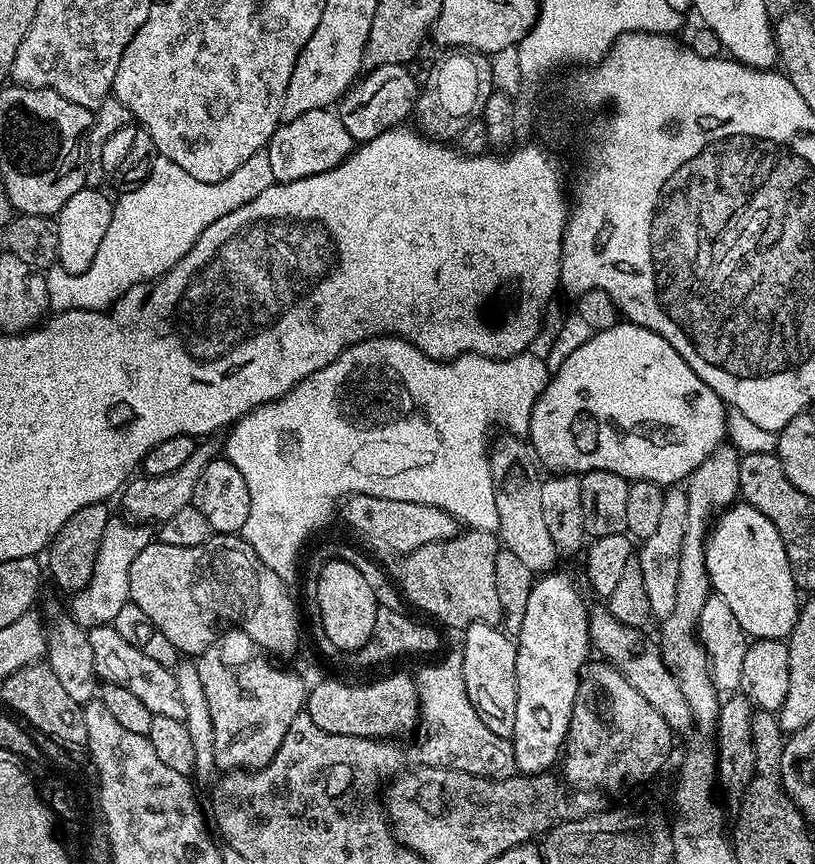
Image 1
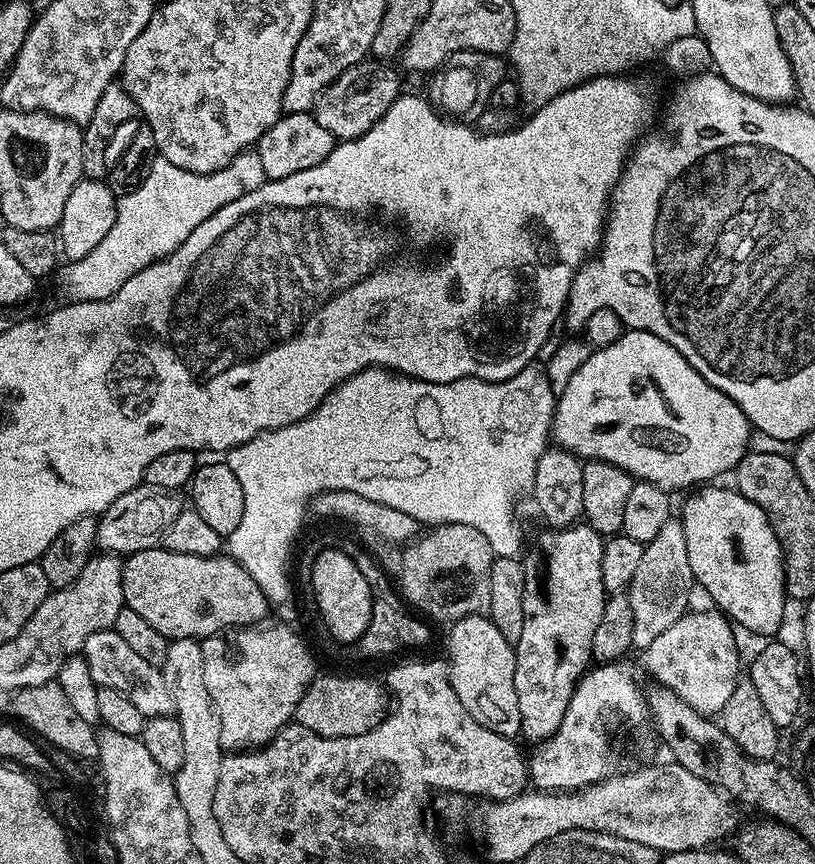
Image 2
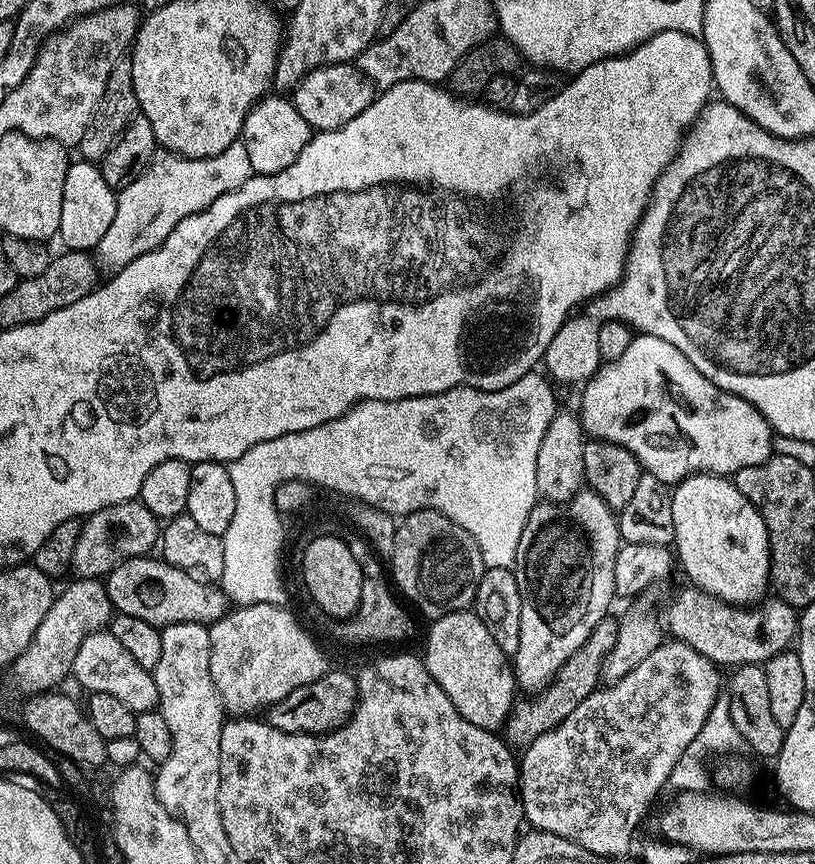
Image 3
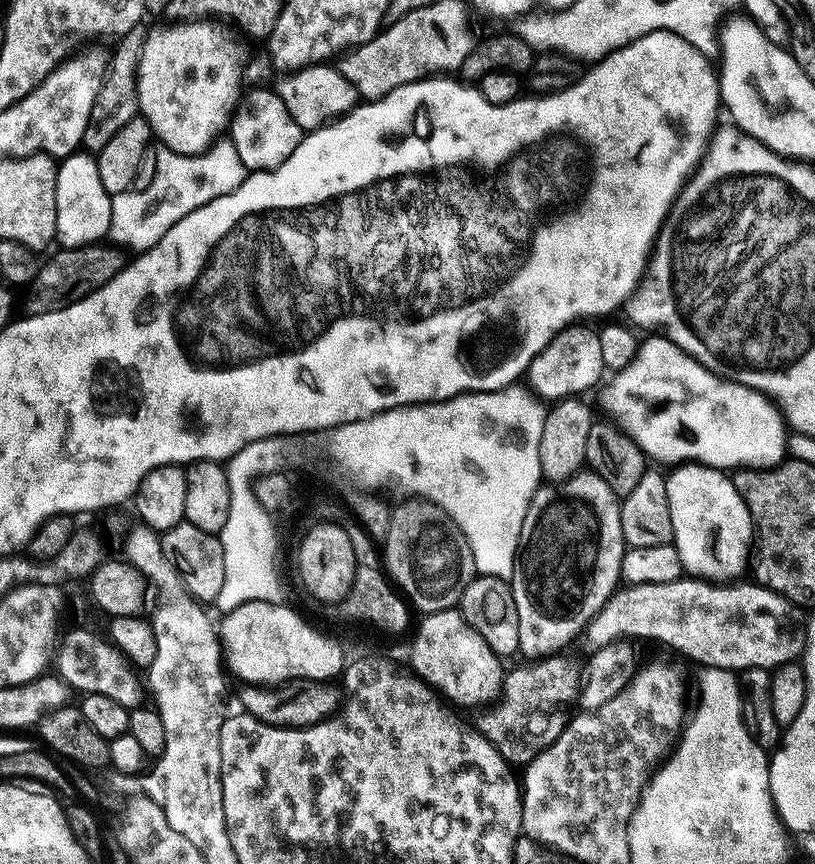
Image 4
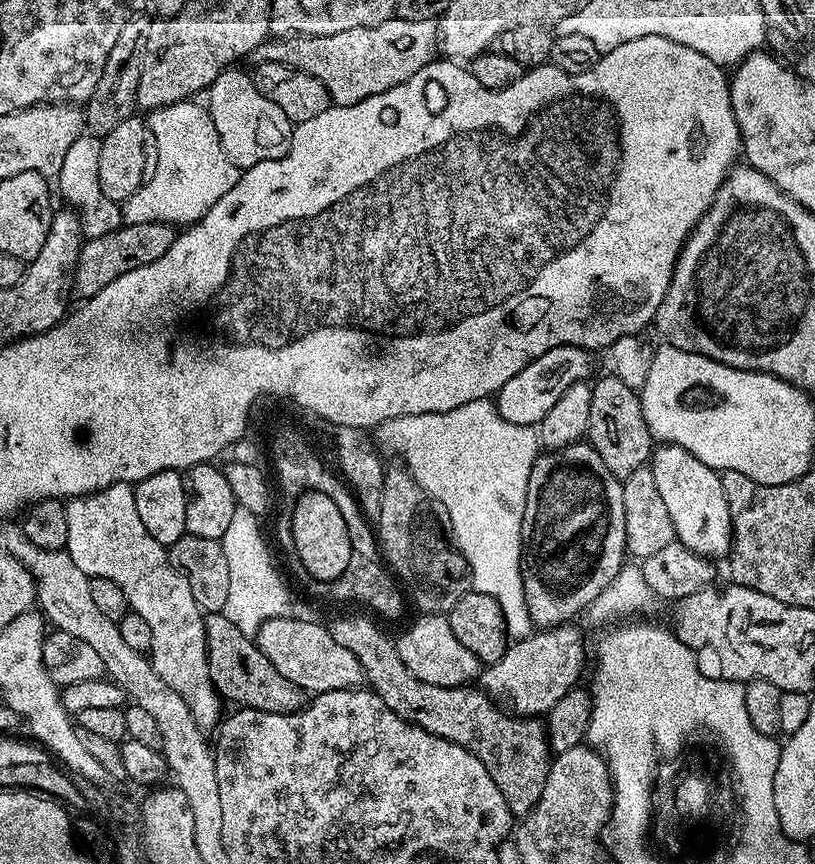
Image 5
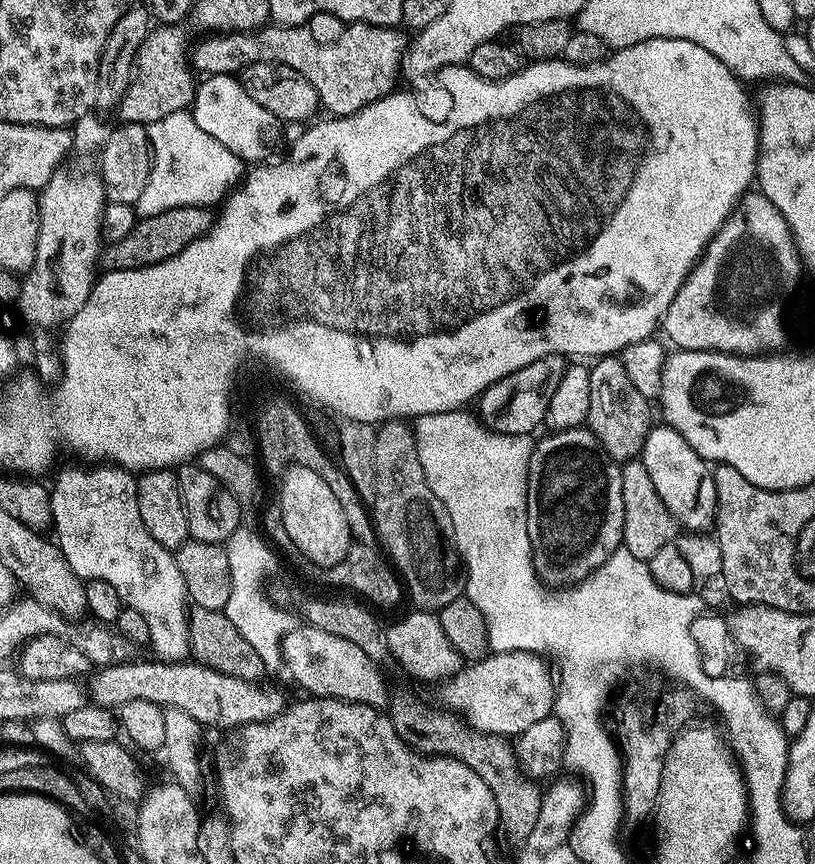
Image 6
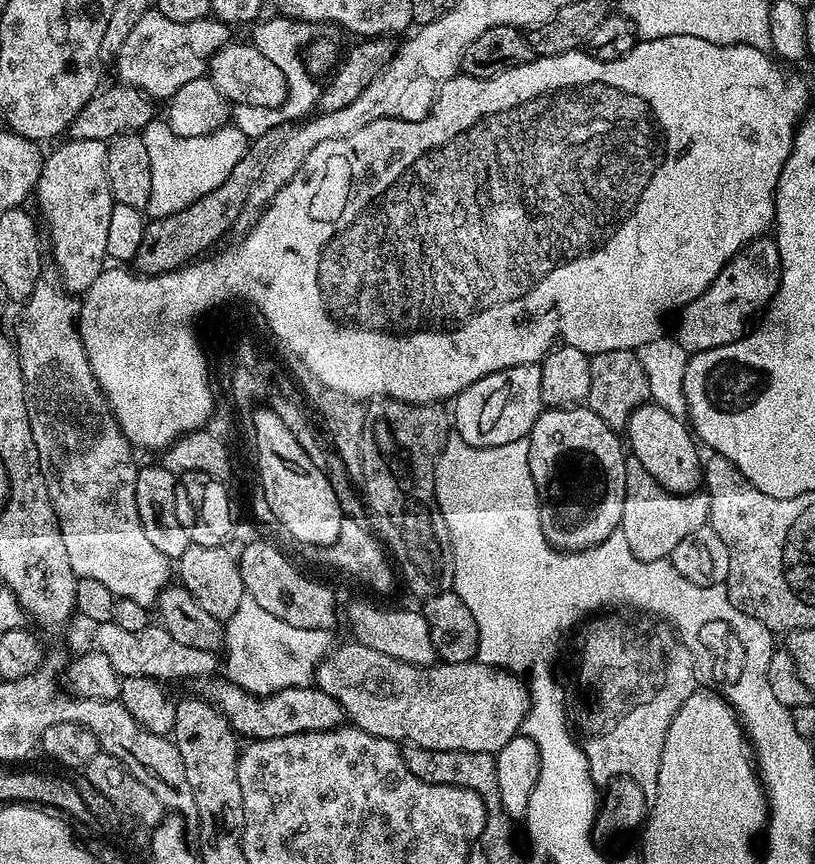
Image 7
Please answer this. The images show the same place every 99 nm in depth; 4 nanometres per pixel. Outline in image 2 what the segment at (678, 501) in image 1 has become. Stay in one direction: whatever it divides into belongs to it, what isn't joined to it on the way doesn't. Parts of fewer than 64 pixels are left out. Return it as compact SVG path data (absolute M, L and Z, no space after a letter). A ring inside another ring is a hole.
M669 518L666 526L662 526L652 541L644 545L642 562L638 562L638 570L626 589L630 610L634 610L633 649L646 649L658 634L669 629L689 611L688 595L692 588L694 581L690 554L686 554L686 530L679 519Z

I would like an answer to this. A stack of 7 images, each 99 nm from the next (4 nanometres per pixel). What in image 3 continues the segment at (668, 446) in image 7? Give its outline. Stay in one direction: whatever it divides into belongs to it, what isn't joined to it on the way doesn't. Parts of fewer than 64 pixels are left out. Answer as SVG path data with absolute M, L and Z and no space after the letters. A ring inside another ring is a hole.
M697 474L688 476L685 480L681 480L679 484L671 489L672 493L672 509L674 510L674 556L684 567L684 572L689 576L691 583L697 588L701 588L703 592L709 592L711 596L716 596L720 600L725 600L727 604L739 604L741 606L755 606L765 599L766 593L770 588L770 566L772 559L770 558L770 546L768 545L768 531L762 522L762 518L758 514L758 510L749 500L743 496L735 486L731 479L725 478L720 474Z

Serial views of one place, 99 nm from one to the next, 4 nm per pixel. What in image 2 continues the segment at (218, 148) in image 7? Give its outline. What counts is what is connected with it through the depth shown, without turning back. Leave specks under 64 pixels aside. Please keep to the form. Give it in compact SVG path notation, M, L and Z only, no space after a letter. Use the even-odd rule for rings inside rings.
M256 150L238 153L225 168L205 176L190 170L182 170L182 166L174 166L174 162L166 162L159 158L153 160L144 181L133 192L127 192L126 195L119 197L114 226L106 230L106 238L102 238L102 242L98 242L98 246L94 246L94 250L90 250L86 258L64 262L57 267L54 281L56 280L57 286L60 287L60 292L64 295L63 299L68 302L108 300L130 277L138 274L138 270L144 270L146 266L163 260L178 246L182 246L182 242L186 242L186 238L190 238L192 231L202 226L202 222L206 222L210 214L258 190L264 183L266 177L262 170L262 158Z

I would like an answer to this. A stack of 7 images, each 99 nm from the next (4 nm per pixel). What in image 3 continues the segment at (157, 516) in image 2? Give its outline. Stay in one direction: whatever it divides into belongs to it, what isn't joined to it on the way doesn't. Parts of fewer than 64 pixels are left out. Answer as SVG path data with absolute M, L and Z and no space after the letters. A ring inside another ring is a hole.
M139 499L111 504L93 512L81 523L78 543L74 546L74 558L70 569L73 577L94 580L107 577L122 562L135 556L147 556L157 547L162 522Z

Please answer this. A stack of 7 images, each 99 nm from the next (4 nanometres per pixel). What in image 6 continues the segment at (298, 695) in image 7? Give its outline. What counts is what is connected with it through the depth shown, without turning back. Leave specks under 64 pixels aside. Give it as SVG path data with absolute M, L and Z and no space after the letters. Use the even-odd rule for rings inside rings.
M151 659L138 664L117 662L97 667L91 673L91 676L93 675L92 688L90 684L91 703L100 708L116 710L126 702L145 700L159 704L163 709L177 708L185 711L201 726L217 724L218 727L224 728L223 730L265 723L273 720L286 708L284 696L276 688L259 688L259 683L222 674L204 664Z

